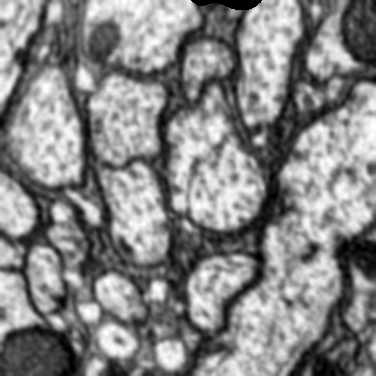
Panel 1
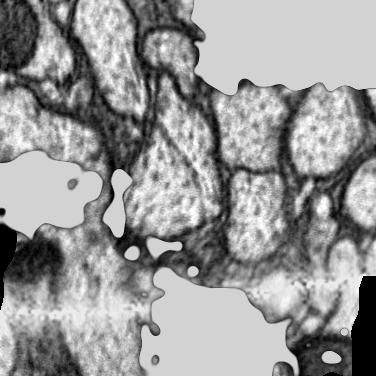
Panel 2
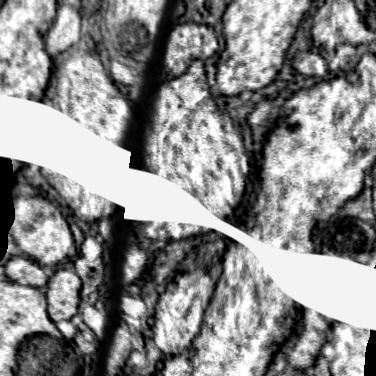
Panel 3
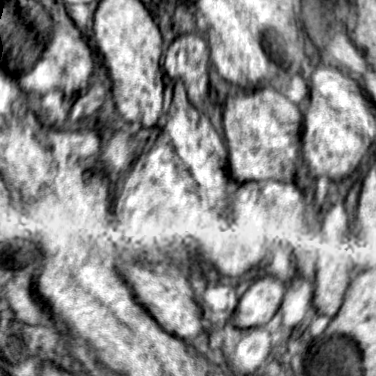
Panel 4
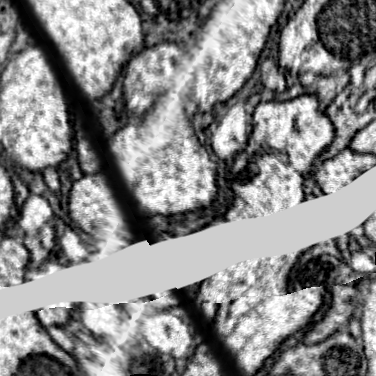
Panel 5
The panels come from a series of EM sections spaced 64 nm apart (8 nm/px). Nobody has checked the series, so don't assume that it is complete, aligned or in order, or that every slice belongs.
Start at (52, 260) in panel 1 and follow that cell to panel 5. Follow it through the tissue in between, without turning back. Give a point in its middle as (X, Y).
(8, 262)

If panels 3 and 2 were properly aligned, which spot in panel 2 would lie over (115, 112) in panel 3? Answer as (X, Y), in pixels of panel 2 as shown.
(310, 128)

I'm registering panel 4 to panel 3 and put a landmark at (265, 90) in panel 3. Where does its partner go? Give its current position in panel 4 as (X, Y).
(120, 125)

